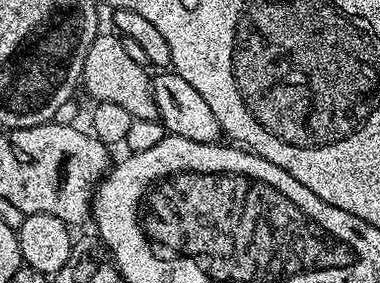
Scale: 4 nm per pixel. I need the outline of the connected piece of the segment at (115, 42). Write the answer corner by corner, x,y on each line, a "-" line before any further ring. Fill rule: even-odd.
97,34
94,42
90,42
90,50
86,50
82,88
93,96
93,101
122,106
122,110
126,110
134,118
157,119
149,69
138,66
138,62
134,62
134,58
126,54
126,46
119,35
104,35

